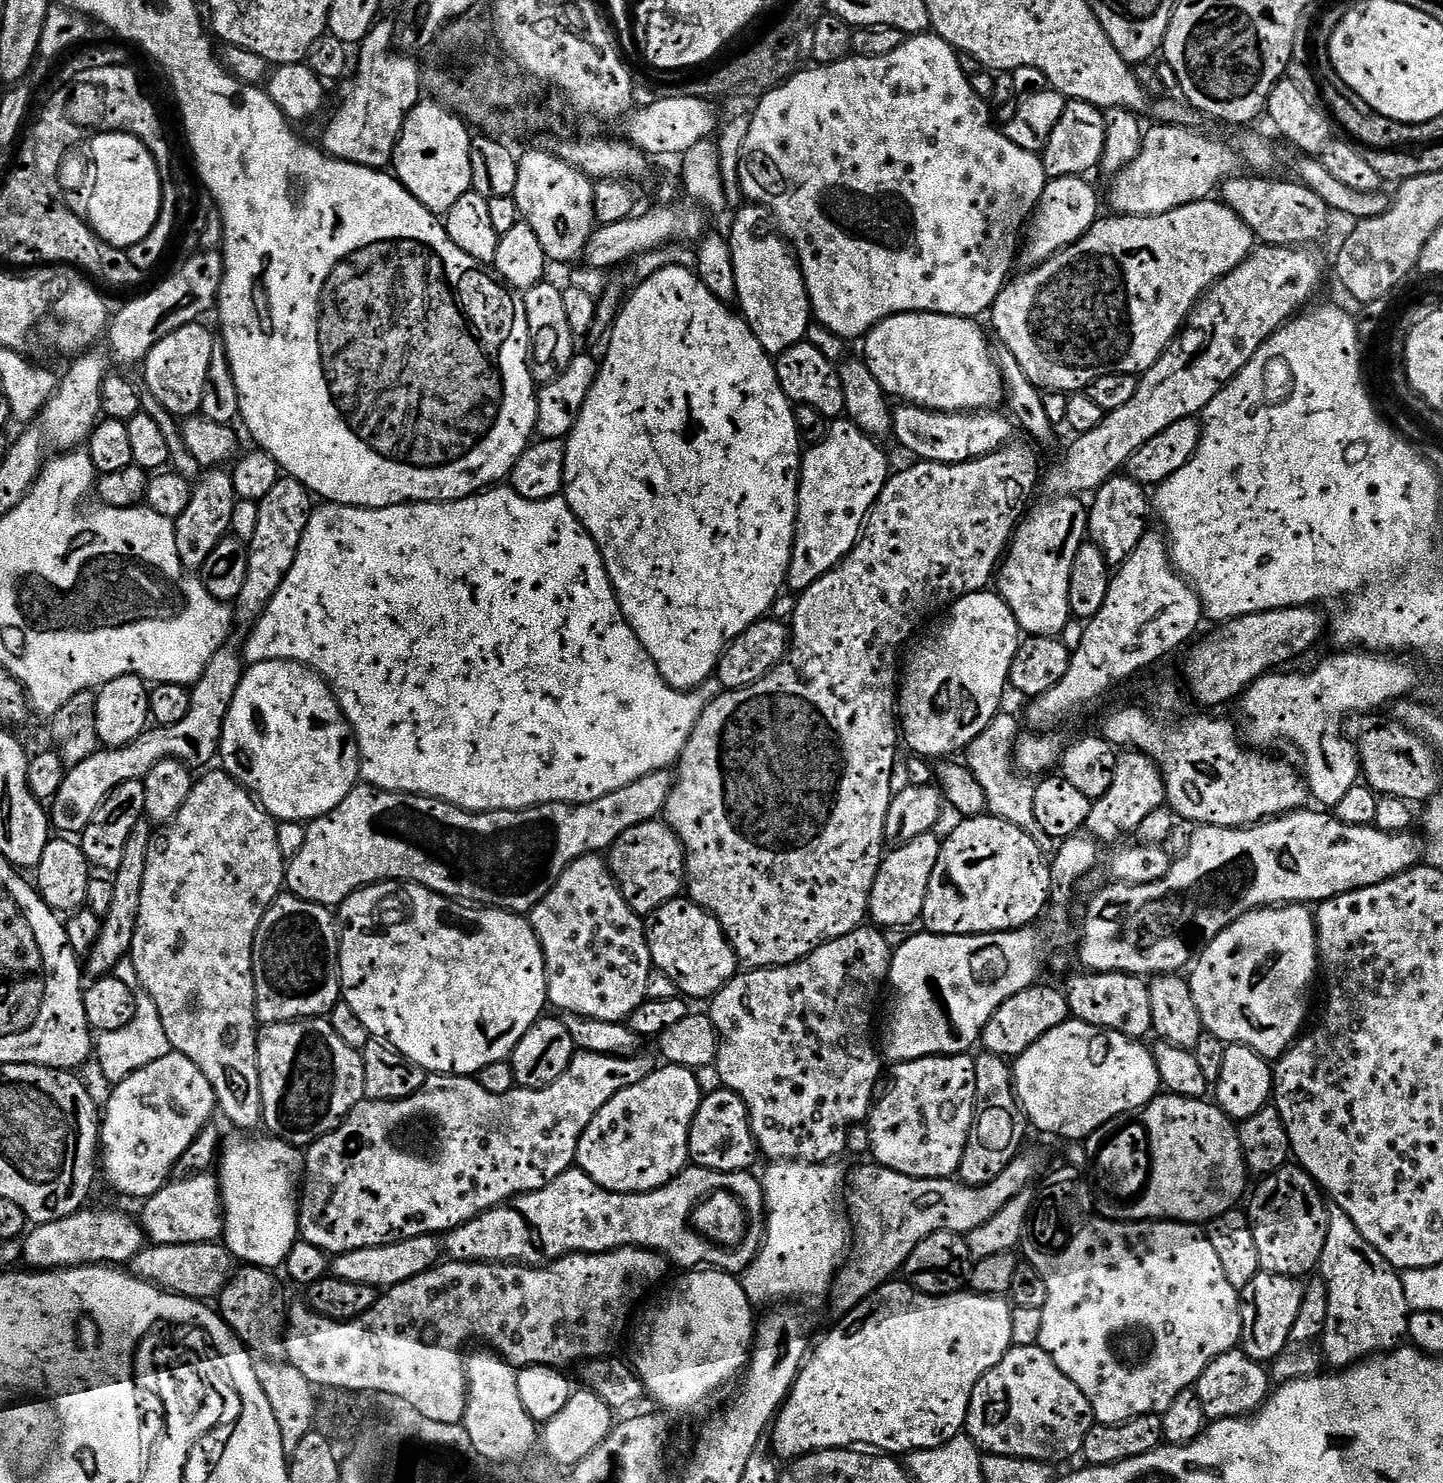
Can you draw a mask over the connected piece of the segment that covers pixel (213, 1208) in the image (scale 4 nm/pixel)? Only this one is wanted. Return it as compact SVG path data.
M197 1174L195 1176L186 1176L183 1178L173 1179L171 1182L164 1185L162 1190L158 1190L154 1195L147 1197L143 1201L144 1204L144 1216L142 1215L142 1223L144 1225L145 1237L153 1245L161 1244L188 1244L188 1243L210 1243L212 1241L219 1241L221 1239L222 1233L224 1231L224 1208L221 1204L221 1193L220 1185L218 1183L217 1177L212 1174Z

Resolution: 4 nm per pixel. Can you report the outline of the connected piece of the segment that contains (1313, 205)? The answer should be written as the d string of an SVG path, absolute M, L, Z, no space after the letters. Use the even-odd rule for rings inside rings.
M1241 174L1233 175L1231 178L1224 181L1222 185L1223 203L1227 204L1228 207L1235 210L1242 219L1245 220L1248 225L1252 228L1252 234L1256 237L1257 241L1264 246L1275 246L1278 248L1295 248L1297 246L1312 246L1315 245L1315 240L1320 240L1328 232L1328 216L1330 217L1330 209L1326 202L1322 198L1318 198L1318 194L1314 194L1314 190L1307 188L1305 184L1297 182L1295 179L1292 180L1268 180L1272 178L1265 178L1260 174L1251 174L1252 176L1240 176Z

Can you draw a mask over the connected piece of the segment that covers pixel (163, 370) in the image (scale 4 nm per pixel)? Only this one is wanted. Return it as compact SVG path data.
M203 323L187 324L174 330L158 346L150 350L150 354L142 361L144 367L144 384L148 392L172 416L187 418L197 415L202 406L202 394L208 385L210 374L210 354L214 337L208 328L203 328Z

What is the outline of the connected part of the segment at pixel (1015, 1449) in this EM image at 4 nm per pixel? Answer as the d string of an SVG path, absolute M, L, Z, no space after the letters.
M1024 1344L1021 1348L1009 1348L1002 1362L974 1386L966 1435L977 1448L994 1456L1057 1462L1079 1457L1082 1442L1093 1426L1092 1407L1086 1394L1054 1366L1050 1354L1038 1346Z

